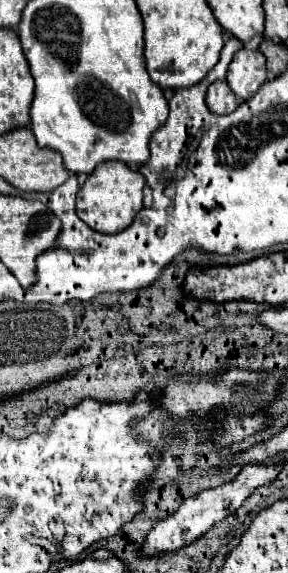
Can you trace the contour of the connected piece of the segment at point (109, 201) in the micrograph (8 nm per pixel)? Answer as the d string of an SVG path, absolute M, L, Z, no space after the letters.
M102 162L98 164L98 170L94 170L94 174L90 174L80 188L76 200L76 214L96 232L118 234L126 230L126 226L130 226L134 216L142 208L144 184L144 176L130 170L124 162Z

